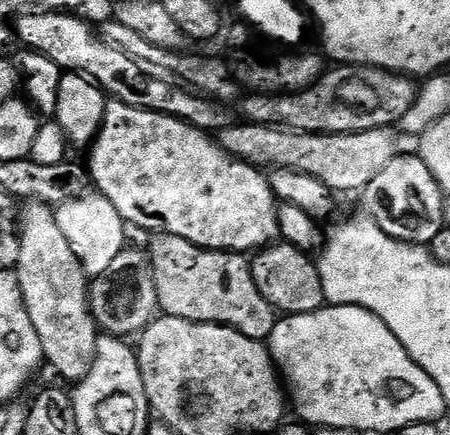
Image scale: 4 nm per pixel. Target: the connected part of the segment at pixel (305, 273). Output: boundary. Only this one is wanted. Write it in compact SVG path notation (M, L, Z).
M275 242L255 251L250 260L256 290L274 307L275 313L295 316L312 314L327 303L324 286L320 282L318 265L301 247Z

